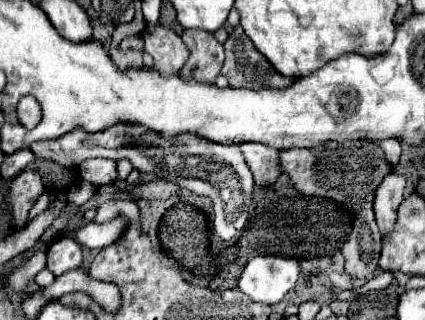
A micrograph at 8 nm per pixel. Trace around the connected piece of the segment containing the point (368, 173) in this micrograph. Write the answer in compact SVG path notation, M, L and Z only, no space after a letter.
M327 141L309 149L281 149L279 151L281 171L289 175L293 187L301 195L313 195L323 199L333 199L345 205L353 217L351 235L341 247L345 257L345 273L353 277L373 277L377 271L377 259L381 255L381 235L373 215L373 201L379 183L393 171L391 163L385 159L383 149L375 141Z

